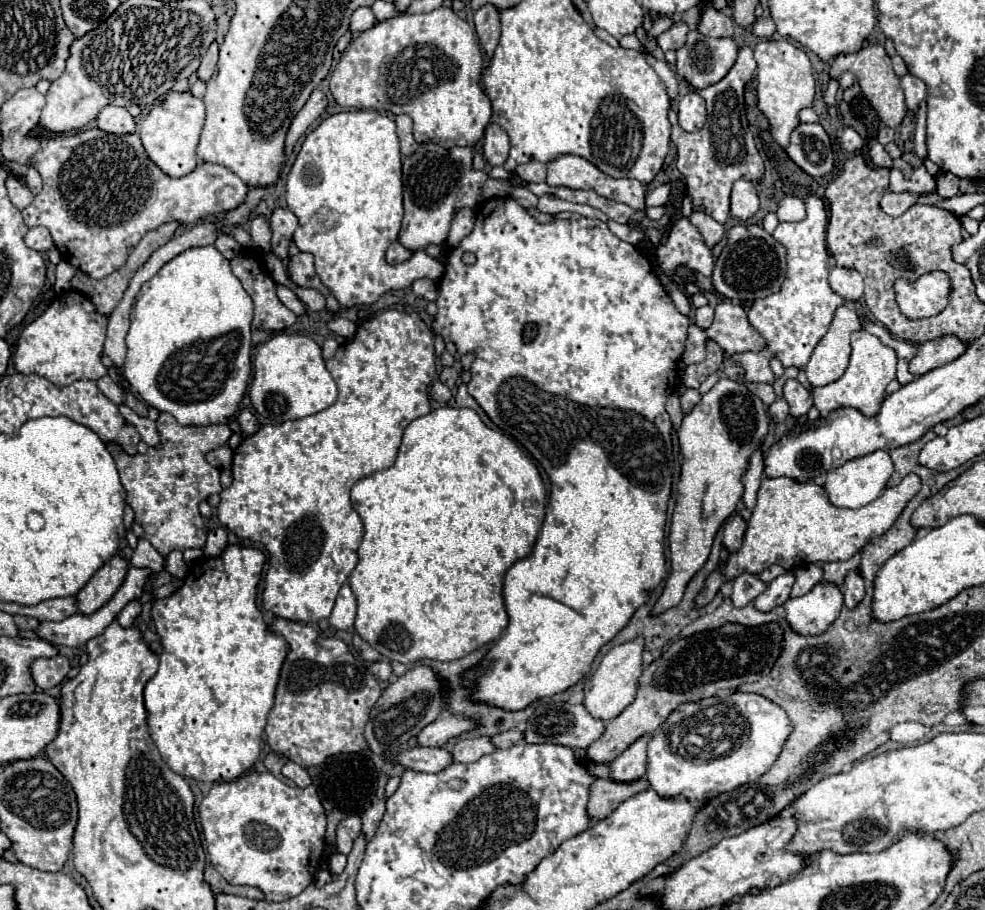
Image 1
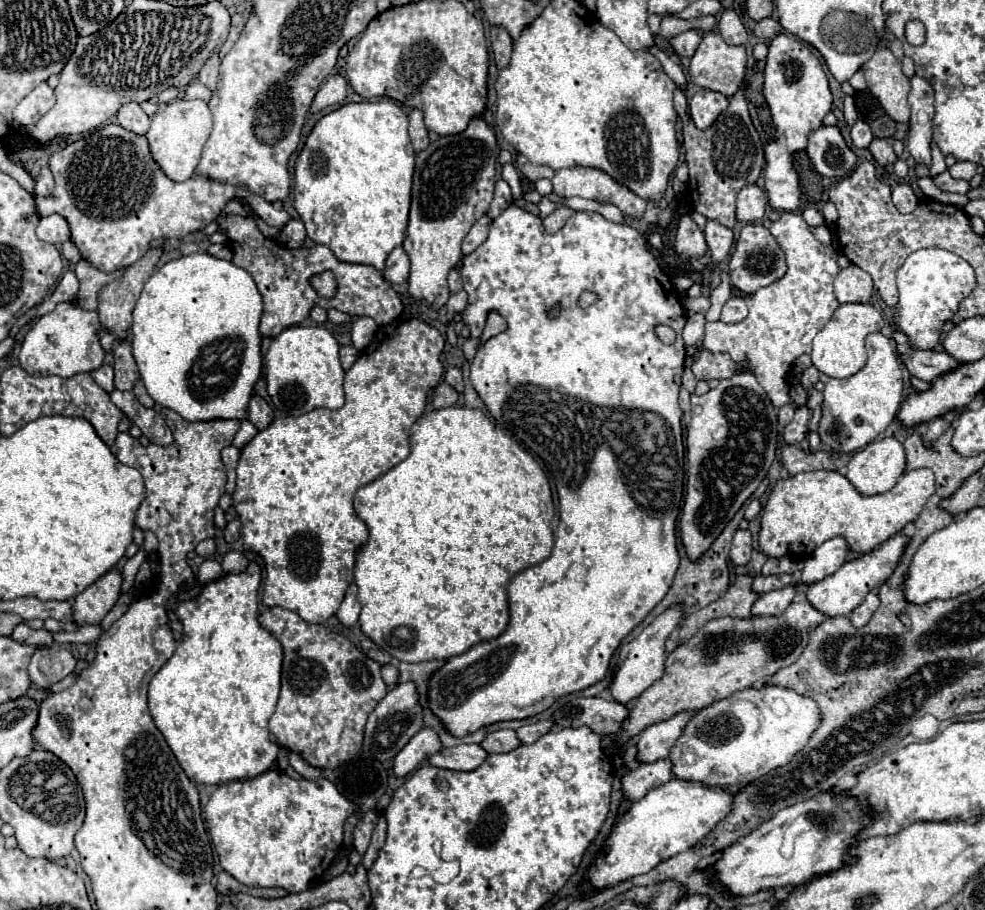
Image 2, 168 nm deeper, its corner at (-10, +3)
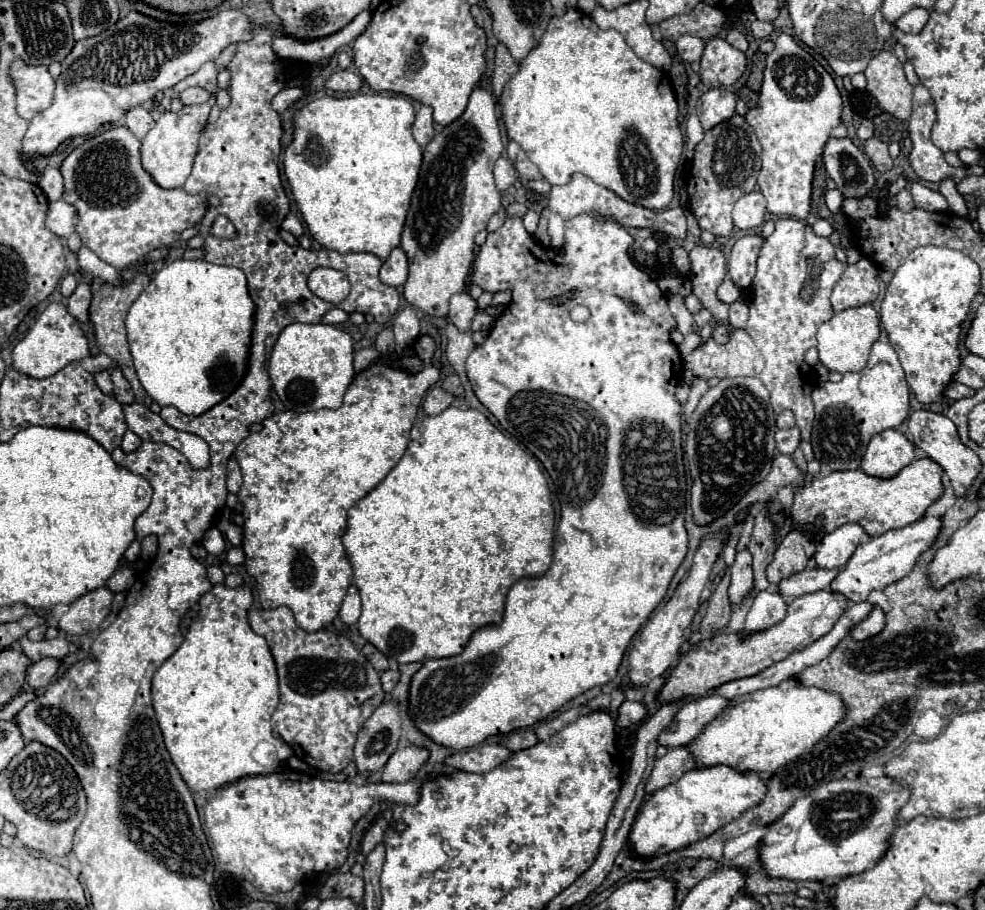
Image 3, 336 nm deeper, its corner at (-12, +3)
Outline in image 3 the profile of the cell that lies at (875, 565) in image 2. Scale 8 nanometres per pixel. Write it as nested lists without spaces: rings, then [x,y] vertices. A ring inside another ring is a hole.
[[[923,517],[903,529],[895,529],[895,531],[887,531],[879,537],[871,537],[867,543],[857,547],[857,551],[853,553],[849,563],[833,579],[831,591],[845,595],[851,603],[865,601],[873,589],[885,589],[887,585],[909,575],[909,571],[917,563],[917,557],[935,541],[939,529],[941,529],[939,517]]]

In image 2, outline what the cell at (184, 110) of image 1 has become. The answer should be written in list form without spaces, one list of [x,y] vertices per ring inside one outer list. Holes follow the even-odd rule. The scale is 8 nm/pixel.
[[[177,99],[173,103],[163,105],[153,117],[151,117],[151,127],[147,131],[147,141],[153,159],[161,167],[161,171],[173,179],[173,181],[187,181],[195,165],[199,163],[201,149],[211,133],[211,111],[205,101],[185,101]]]

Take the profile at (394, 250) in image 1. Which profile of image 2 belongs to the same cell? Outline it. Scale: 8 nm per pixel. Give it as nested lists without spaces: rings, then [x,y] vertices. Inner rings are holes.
[[[395,247],[391,251],[391,255],[387,257],[383,277],[389,283],[405,283],[407,281],[407,277],[409,277],[409,257],[403,251],[403,247]]]

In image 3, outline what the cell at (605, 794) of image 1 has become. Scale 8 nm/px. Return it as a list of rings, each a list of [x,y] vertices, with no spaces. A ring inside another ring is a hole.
[[[687,747],[669,749],[661,759],[655,761],[653,773],[649,775],[649,781],[645,783],[645,793],[651,795],[653,791],[657,791],[669,783],[675,783],[685,771],[691,771],[693,767],[695,767],[695,761],[693,761],[691,753],[687,751]]]

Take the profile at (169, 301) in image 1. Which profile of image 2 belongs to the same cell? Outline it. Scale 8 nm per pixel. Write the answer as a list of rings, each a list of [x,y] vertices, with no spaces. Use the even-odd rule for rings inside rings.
[[[195,253],[167,261],[145,283],[135,309],[131,325],[131,349],[139,367],[139,375],[147,393],[155,403],[177,411],[187,421],[211,421],[211,419],[241,419],[241,429],[235,435],[235,447],[241,449],[257,429],[253,423],[245,423],[247,401],[251,399],[253,385],[262,373],[262,336],[259,319],[263,312],[263,299],[257,291],[251,275],[233,265],[231,261],[217,259],[209,253]],[[199,359],[199,373],[193,369]],[[191,379],[199,379],[193,383]],[[231,385],[231,387],[219,387]]]

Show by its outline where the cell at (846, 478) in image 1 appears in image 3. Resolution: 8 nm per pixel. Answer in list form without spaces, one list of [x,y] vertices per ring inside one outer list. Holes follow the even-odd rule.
[[[887,429],[869,441],[859,469],[877,479],[891,479],[913,459],[913,443],[897,429]]]

